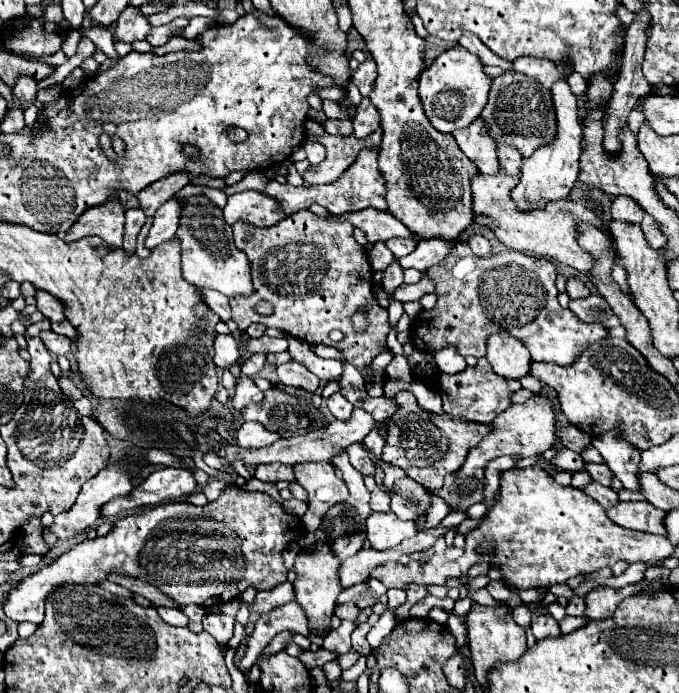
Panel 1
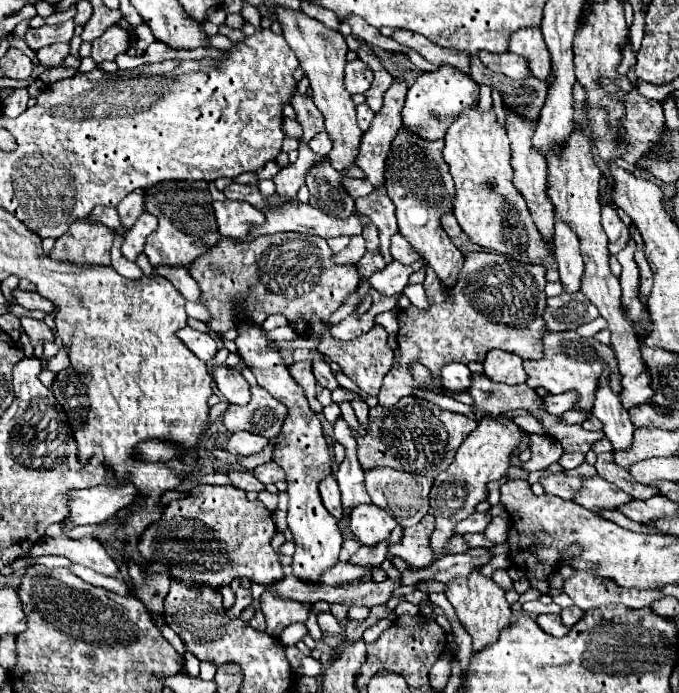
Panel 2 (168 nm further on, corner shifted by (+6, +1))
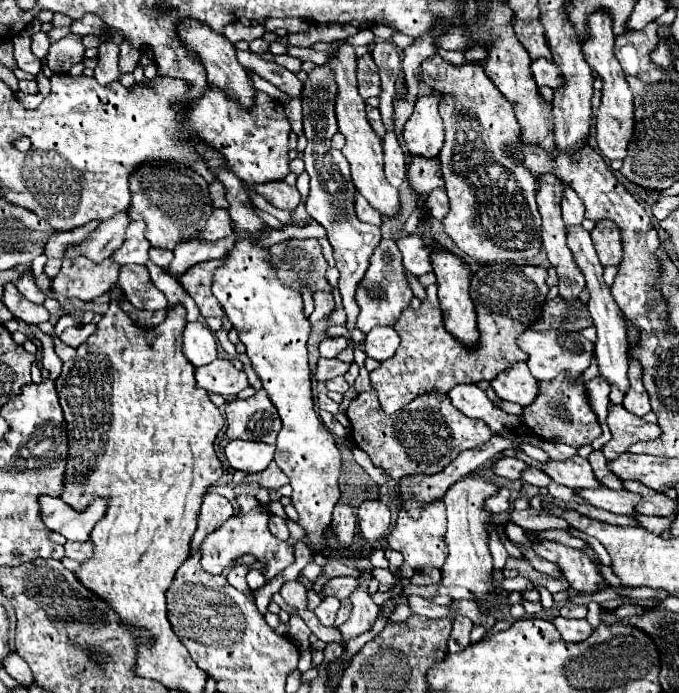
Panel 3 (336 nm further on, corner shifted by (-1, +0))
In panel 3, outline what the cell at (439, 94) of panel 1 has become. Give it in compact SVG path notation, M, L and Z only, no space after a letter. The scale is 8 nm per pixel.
M434 93L416 101L402 135L412 157L438 157L444 143L444 125L438 115L438 97Z

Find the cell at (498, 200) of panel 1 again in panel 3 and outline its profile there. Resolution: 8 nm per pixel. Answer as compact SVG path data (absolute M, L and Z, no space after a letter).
M440 55L428 57L422 63L422 81L434 91L440 93L440 117L446 129L446 143L438 155L442 177L446 183L446 193L450 199L450 211L442 219L446 235L462 249L466 255L478 259L482 265L490 263L522 263L534 257L540 247L540 213L534 199L534 175L520 165L518 159L506 157L504 145L508 141L518 141L520 125L514 117L514 111L508 99L494 87L486 77L482 67L476 63L452 65Z

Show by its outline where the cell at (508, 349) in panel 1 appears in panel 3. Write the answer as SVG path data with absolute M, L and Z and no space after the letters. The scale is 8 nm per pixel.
M514 363L490 385L500 399L518 403L520 407L528 407L538 395L538 381L532 377L526 363Z

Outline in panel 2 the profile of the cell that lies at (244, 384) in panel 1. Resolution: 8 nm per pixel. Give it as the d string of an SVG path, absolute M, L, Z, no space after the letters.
M215 366L213 378L215 378L215 384L217 384L221 396L229 404L247 404L249 402L249 396L251 396L249 384L239 370L227 368L227 366Z

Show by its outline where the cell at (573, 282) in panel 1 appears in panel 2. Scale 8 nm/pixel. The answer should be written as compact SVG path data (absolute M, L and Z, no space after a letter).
M561 220L555 222L555 260L559 264L559 280L565 292L577 292L583 278L583 258L579 252L579 238Z

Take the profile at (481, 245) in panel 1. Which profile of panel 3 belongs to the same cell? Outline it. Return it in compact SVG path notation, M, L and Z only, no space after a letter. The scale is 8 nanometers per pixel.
M442 187L430 191L430 195L428 195L428 213L434 219L432 223L440 223L444 219L446 211L448 211L448 195L446 195L446 191Z

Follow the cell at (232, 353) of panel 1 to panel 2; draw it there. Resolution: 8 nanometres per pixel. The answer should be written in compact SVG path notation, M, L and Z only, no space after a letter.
M185 326L183 330L177 332L177 336L185 342L185 346L203 362L209 362L213 360L213 356L217 354L217 342L211 334L203 334L199 330L193 330L189 326Z

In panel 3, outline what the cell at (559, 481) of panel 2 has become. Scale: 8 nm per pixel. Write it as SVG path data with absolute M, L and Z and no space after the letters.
M526 467L526 471L522 471L522 477L520 479L524 483L536 485L536 487L548 487L548 483L550 483L550 477L544 475L544 471L540 471L536 467Z

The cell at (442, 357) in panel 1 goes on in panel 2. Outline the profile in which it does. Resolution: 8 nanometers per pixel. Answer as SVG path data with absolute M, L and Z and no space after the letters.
M449 362L441 370L441 380L443 380L443 386L447 390L455 390L455 392L467 390L469 388L469 380L471 380L471 370L465 364Z

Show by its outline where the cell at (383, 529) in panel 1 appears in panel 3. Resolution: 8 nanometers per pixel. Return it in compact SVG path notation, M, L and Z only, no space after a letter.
M362 501L358 507L358 527L368 545L378 545L390 533L390 509L378 501Z

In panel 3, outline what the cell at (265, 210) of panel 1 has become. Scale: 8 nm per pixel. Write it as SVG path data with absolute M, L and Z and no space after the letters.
M214 209L208 223L206 223L206 231L202 231L200 235L194 235L194 239L202 239L202 241L218 241L230 235L230 215L226 209Z

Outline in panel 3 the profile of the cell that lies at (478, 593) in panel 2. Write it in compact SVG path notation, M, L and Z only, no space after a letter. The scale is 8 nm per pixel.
M468 475L456 481L444 495L446 511L448 511L448 557L442 567L442 585L462 585L476 595L478 603L496 603L492 595L492 555L488 551L488 533L486 523L490 513L484 511L484 499L494 495L498 487L494 483L486 483L482 477Z

